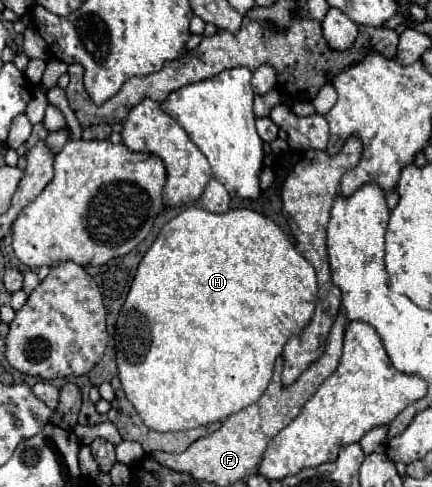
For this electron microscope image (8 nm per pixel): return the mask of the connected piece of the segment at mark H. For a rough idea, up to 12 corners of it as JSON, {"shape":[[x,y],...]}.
{"shape":[[191,205],[141,259],[117,377],[161,433],[255,403],[317,303],[271,219]]}

